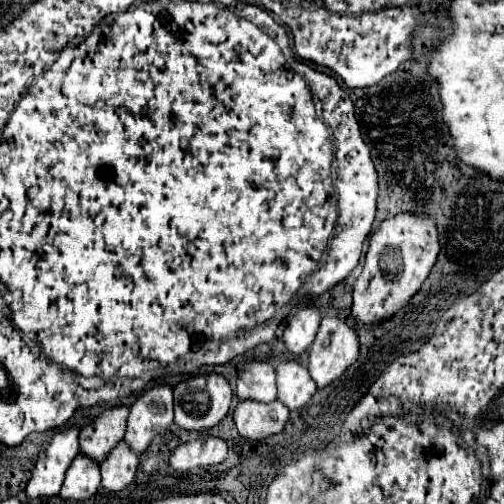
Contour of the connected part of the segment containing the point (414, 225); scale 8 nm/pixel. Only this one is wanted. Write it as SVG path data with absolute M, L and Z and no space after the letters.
M397 213L387 217L371 235L363 273L353 285L351 319L357 323L379 323L403 309L419 291L439 255L439 235L435 219L427 213Z

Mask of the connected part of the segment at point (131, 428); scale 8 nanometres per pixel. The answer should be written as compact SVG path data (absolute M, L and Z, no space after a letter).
M155 385L139 393L137 401L131 405L125 441L137 453L143 453L151 439L165 431L171 423L173 423L173 387Z

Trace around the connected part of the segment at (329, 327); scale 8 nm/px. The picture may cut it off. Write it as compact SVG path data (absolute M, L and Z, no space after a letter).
M325 317L309 351L309 373L317 387L327 387L357 359L359 337L353 325Z

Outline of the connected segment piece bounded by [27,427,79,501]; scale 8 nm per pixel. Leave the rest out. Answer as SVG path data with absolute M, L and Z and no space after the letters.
M67 427L57 431L41 449L35 463L35 471L27 483L27 497L31 501L41 497L59 495L61 483L69 463L79 453L79 427Z

